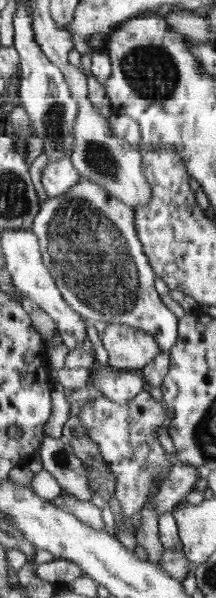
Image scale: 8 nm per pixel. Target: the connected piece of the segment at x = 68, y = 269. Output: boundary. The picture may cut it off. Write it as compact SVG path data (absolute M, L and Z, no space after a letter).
M81 177L78 185L71 189L69 193L57 197L48 196L47 200L41 204L40 212L35 218L32 231L35 233L35 236L39 238L44 264L50 269L51 275L55 278L56 284L61 290L63 297L70 303L70 306L75 311L83 318L87 318L90 322L103 321L107 323L122 323L123 325L129 325L136 329L142 329L155 337L162 351L170 352L178 344L180 318L177 317L175 313L172 313L171 309L163 303L161 294L157 293L157 289L155 289L155 277L157 274L155 273L154 267L150 264L150 257L145 253L143 242L139 239L135 226L136 215L133 214L132 208L118 197L111 195L98 183L91 181L88 177Z

